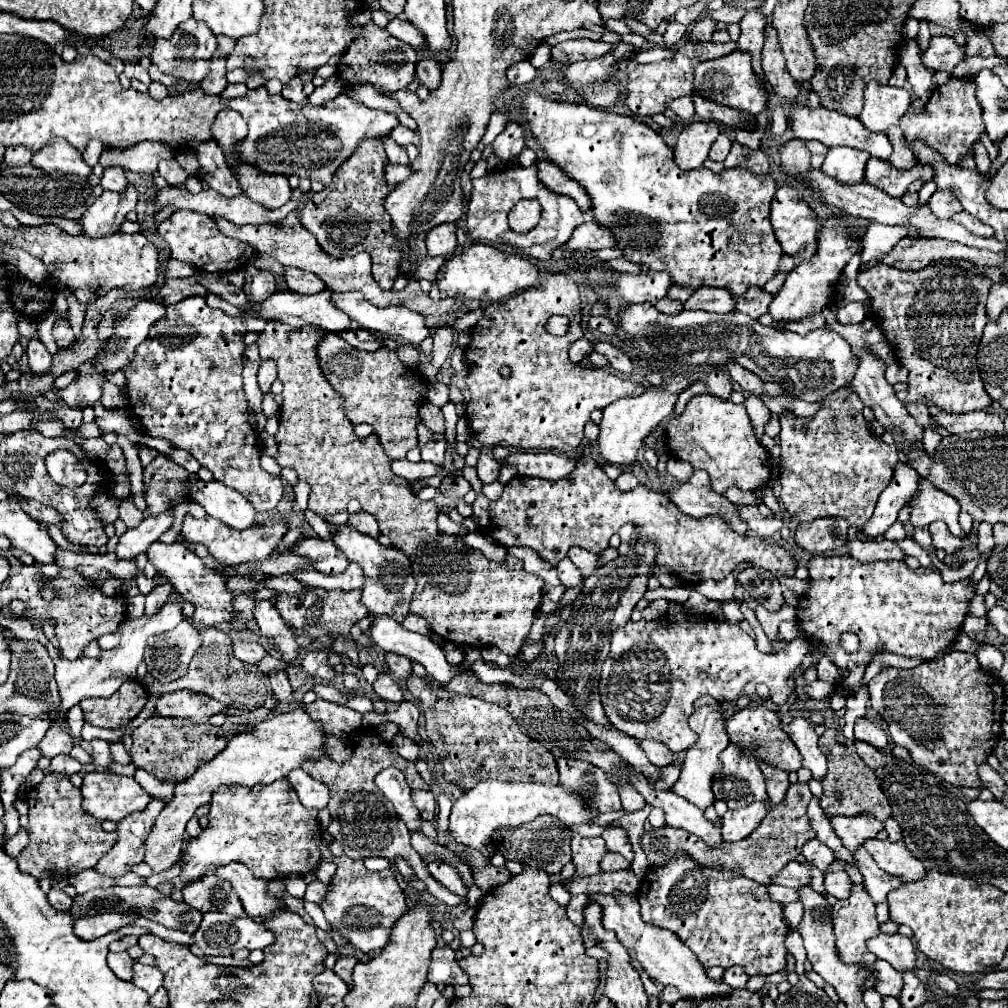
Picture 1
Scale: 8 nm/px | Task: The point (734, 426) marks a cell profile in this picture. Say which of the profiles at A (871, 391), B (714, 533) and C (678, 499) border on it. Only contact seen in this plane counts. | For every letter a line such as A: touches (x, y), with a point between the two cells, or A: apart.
A: apart
B: apart
C: touches (709, 480)

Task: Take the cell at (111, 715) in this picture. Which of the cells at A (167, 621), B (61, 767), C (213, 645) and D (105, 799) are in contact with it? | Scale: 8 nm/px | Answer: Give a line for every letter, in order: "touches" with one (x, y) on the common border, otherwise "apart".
A: touches (107, 696)
B: apart
C: touches (144, 687)
D: apart

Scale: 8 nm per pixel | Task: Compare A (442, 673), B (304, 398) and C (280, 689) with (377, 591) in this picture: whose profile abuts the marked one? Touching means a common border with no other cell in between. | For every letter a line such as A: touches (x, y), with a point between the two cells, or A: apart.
A: touches (385, 614)
B: touches (412, 571)
C: apart

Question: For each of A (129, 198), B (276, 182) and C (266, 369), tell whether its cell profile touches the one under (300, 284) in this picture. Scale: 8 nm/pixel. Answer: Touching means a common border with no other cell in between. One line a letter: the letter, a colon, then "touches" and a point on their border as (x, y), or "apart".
A: apart
B: apart
C: apart

